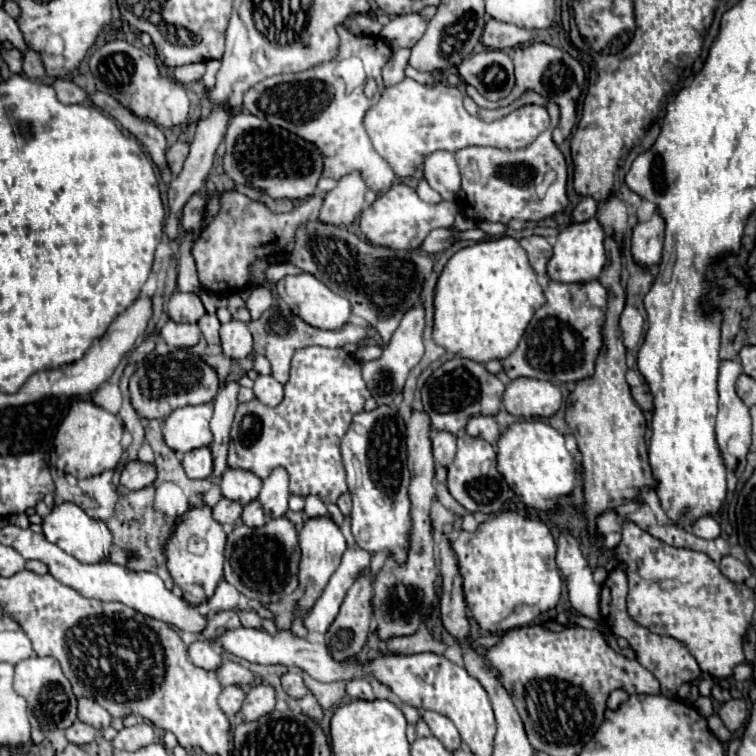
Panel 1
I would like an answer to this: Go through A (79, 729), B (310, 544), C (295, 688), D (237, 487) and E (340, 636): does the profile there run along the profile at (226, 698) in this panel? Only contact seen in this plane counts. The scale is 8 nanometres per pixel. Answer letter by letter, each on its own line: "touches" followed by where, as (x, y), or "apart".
A: apart
B: apart
C: apart
D: apart
E: apart

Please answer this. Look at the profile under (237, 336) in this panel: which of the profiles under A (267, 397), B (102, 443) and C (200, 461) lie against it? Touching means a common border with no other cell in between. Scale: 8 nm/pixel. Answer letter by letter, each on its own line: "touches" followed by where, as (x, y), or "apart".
A: apart
B: apart
C: apart

